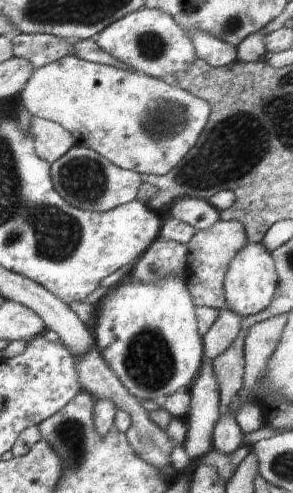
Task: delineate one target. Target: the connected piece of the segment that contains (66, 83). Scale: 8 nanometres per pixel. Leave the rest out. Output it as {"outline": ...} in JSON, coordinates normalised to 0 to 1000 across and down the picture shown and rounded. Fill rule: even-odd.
{"outline":[[[222,114],[116,142],[65,201],[109,235],[201,249],[242,270],[263,294],[328,306],[403,341],[536,357],[577,351],[638,314],[693,270],[720,229],[720,217],[696,201],[584,172],[580,164],[256,114]]]}

